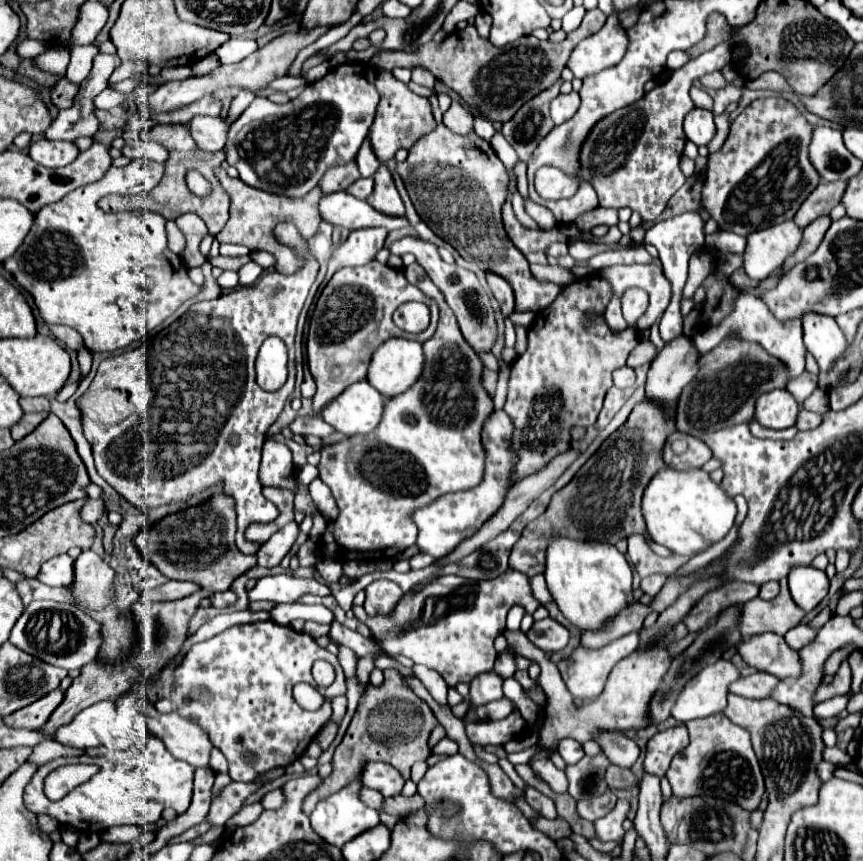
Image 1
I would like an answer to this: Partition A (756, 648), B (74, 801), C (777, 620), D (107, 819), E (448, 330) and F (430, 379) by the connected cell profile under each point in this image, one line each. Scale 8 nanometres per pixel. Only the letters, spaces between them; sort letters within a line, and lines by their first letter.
A
B D
C
E F

